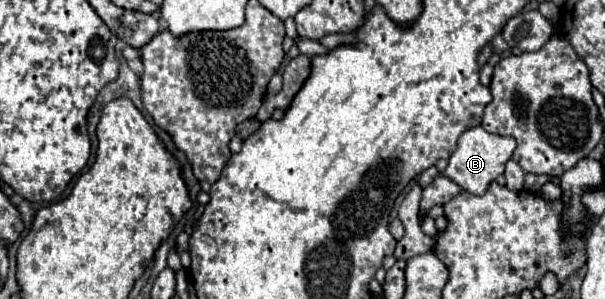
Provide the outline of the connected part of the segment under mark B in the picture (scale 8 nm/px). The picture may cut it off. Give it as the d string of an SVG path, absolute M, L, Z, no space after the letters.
M481 126L467 130L457 144L457 150L453 152L453 156L449 158L449 164L443 172L443 176L447 176L449 180L453 180L455 184L459 184L463 190L471 192L471 194L483 194L489 184L503 174L507 160L511 158L515 150L515 140L509 136L499 136L499 134L491 134L487 130L483 130Z

